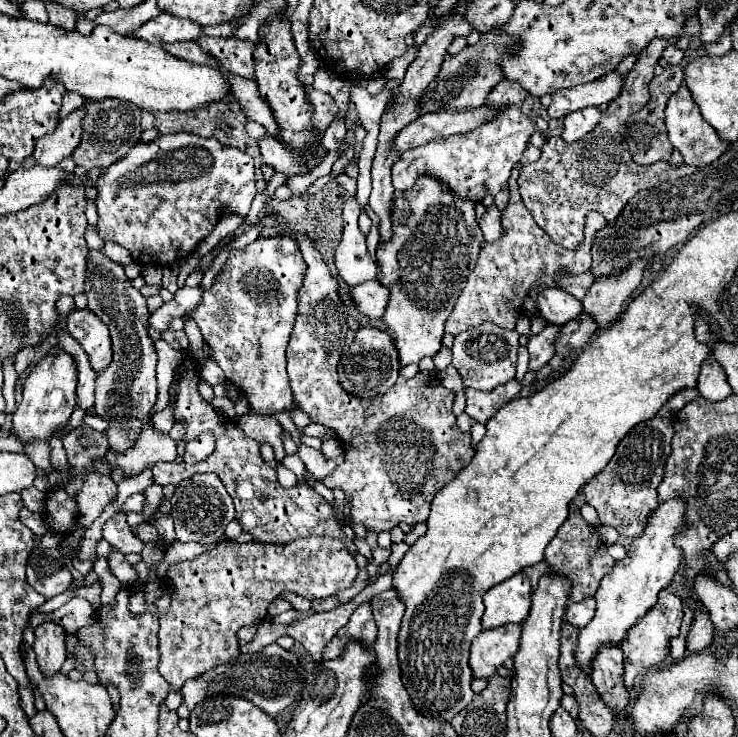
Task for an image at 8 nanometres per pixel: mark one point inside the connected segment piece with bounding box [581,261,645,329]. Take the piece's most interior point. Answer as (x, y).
(604, 302)

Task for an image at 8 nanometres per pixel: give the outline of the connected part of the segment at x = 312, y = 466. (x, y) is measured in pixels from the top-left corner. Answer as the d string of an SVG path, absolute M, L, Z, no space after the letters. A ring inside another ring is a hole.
M303 441L297 445L297 455L301 457L301 461L303 461L305 467L309 469L309 473L311 473L315 479L319 479L319 481L321 481L323 477L327 477L327 475L335 469L335 461L325 461L323 455L321 455L317 449L305 445Z

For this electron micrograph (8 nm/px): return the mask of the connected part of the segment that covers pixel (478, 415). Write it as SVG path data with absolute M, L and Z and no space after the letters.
M517 379L507 381L505 385L499 385L497 389L489 391L489 393L465 389L465 397L467 397L465 413L479 423L487 423L505 403L515 399L519 391L521 391L521 383Z

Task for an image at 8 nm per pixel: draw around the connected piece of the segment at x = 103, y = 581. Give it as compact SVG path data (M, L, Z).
M97 557L95 565L93 565L93 571L97 573L99 585L103 589L101 591L101 603L103 605L105 603L113 603L115 601L115 595L121 589L121 582L116 577L113 577L113 573L109 569L109 563L105 559L101 559L101 557Z

